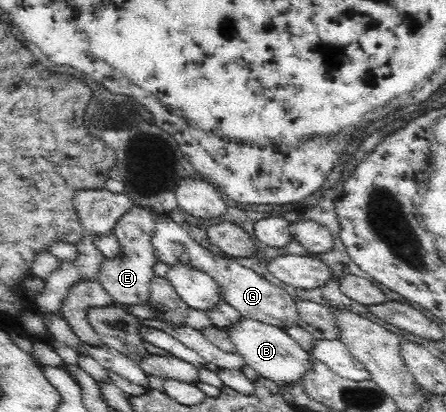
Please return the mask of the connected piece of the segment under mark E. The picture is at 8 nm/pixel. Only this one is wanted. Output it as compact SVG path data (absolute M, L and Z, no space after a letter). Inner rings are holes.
M132 207L129 212L118 218L110 232L120 246L120 254L116 257L104 258L95 280L102 285L114 303L122 305L144 304L149 298L148 280L154 277L153 264L156 264L154 248L151 244L155 228L154 216L144 208Z

